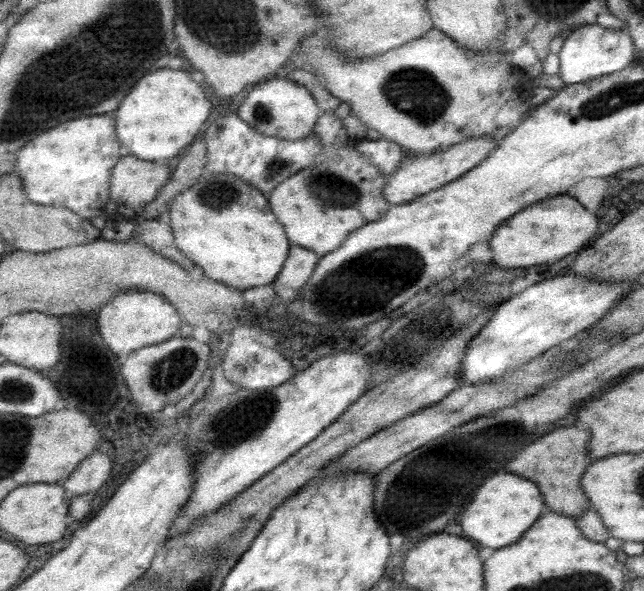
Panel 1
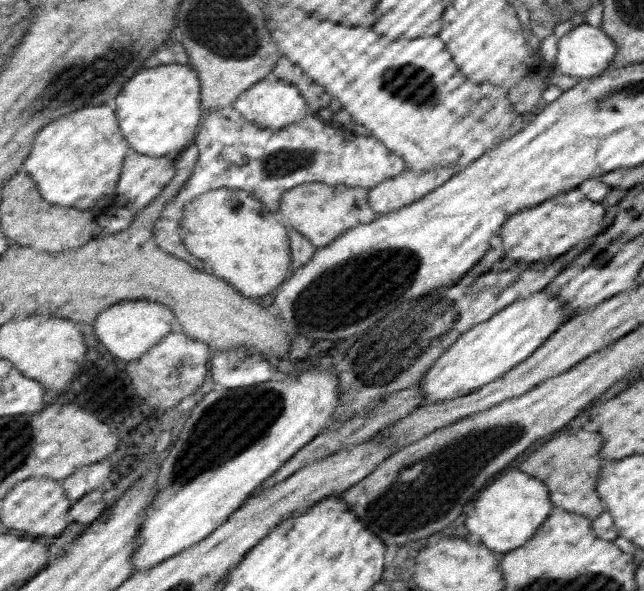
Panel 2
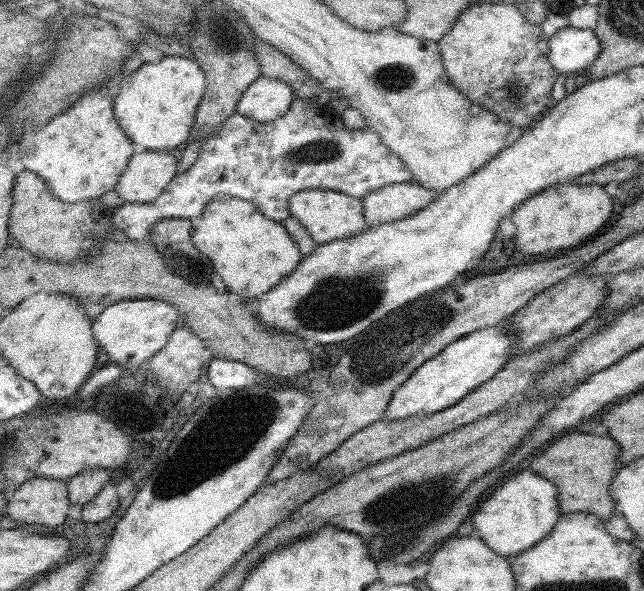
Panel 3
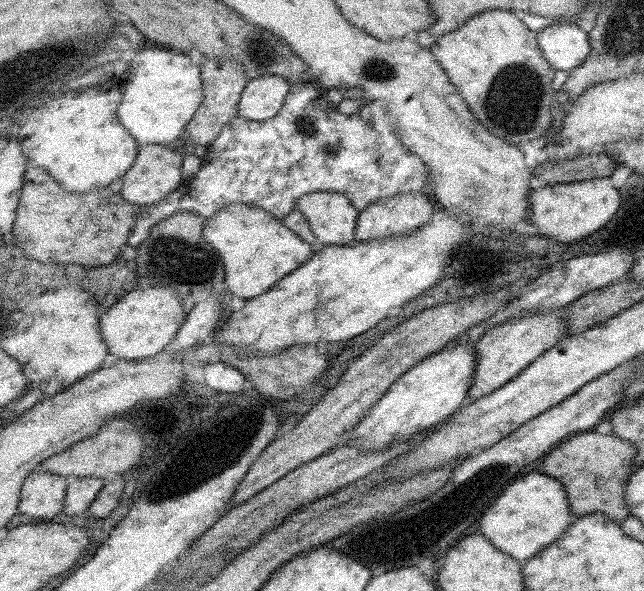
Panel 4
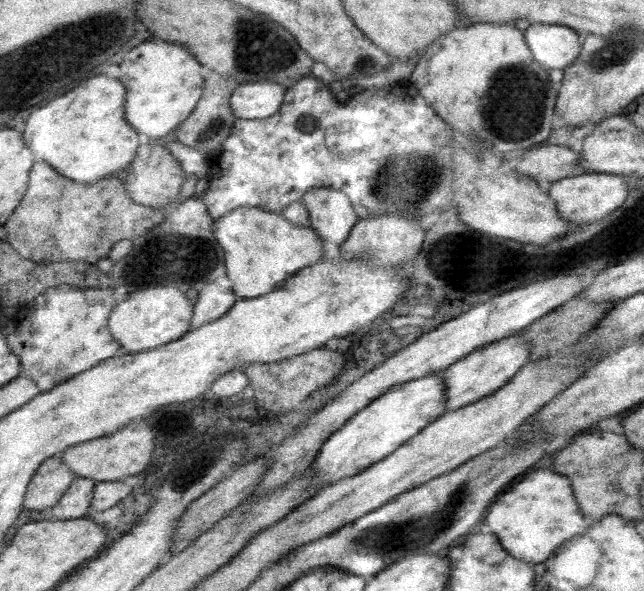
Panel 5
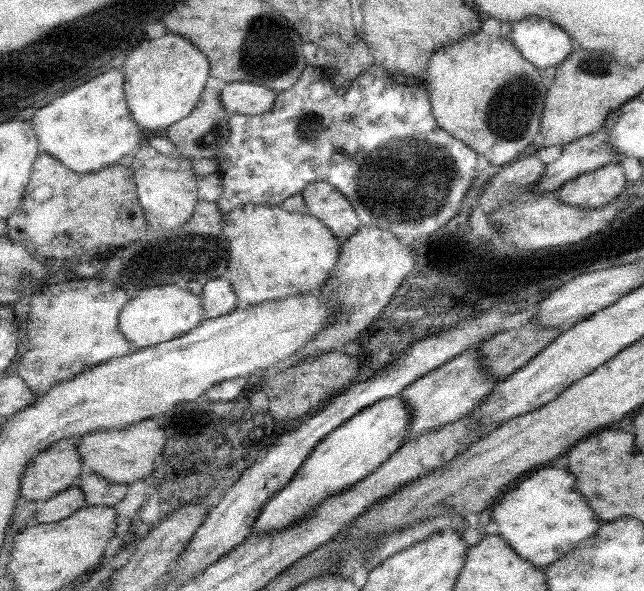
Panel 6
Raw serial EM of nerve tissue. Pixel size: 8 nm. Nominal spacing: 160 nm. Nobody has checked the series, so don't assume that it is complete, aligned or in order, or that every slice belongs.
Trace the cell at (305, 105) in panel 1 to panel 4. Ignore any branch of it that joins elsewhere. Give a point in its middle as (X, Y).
(264, 99)

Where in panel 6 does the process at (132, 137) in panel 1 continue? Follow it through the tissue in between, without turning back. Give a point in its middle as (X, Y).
(166, 77)

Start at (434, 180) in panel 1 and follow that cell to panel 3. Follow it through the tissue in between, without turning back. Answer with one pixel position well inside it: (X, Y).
(401, 200)

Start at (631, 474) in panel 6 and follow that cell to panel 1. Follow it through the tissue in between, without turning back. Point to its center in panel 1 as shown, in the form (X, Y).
(557, 463)

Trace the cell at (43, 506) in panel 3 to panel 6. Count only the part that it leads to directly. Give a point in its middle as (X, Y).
(52, 471)

